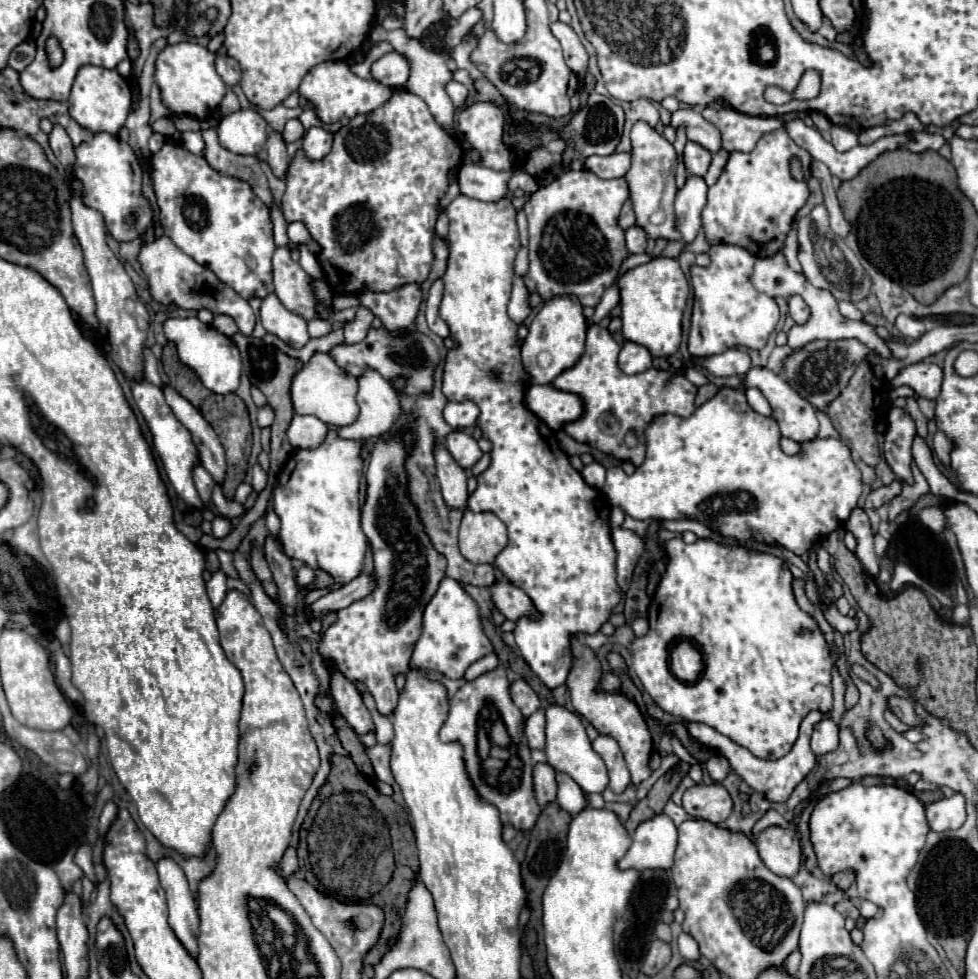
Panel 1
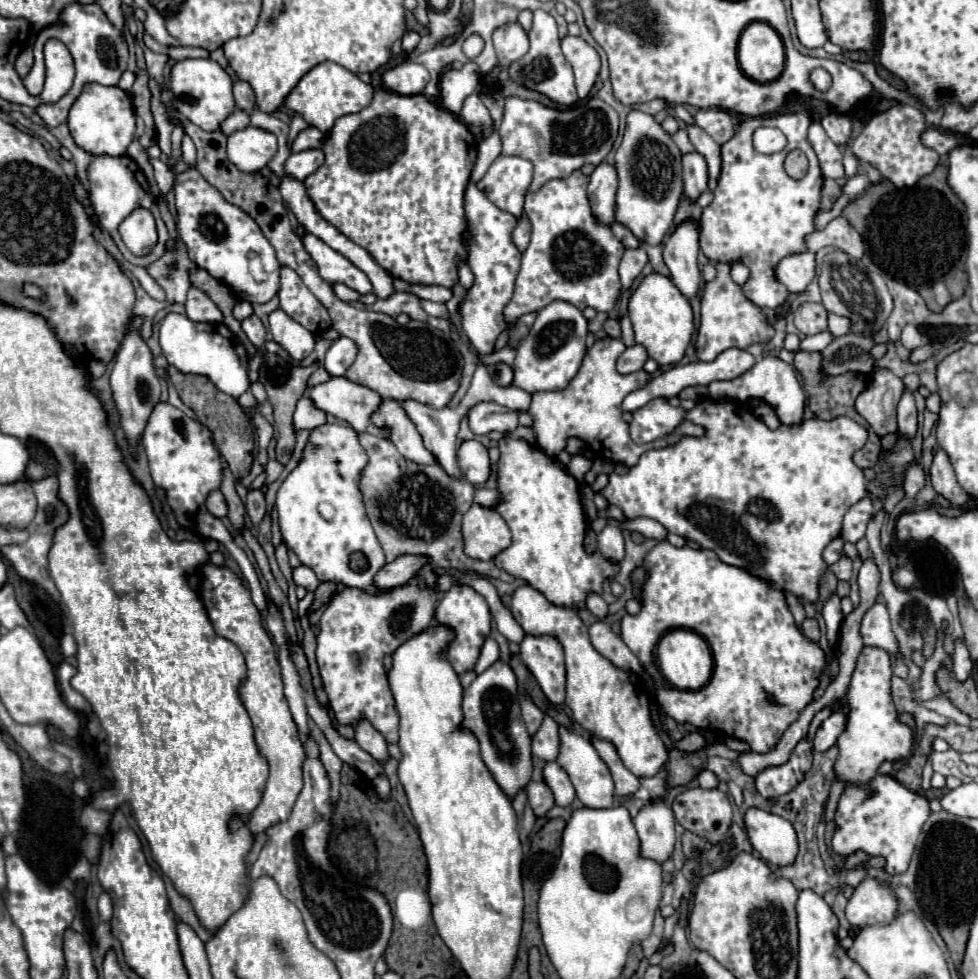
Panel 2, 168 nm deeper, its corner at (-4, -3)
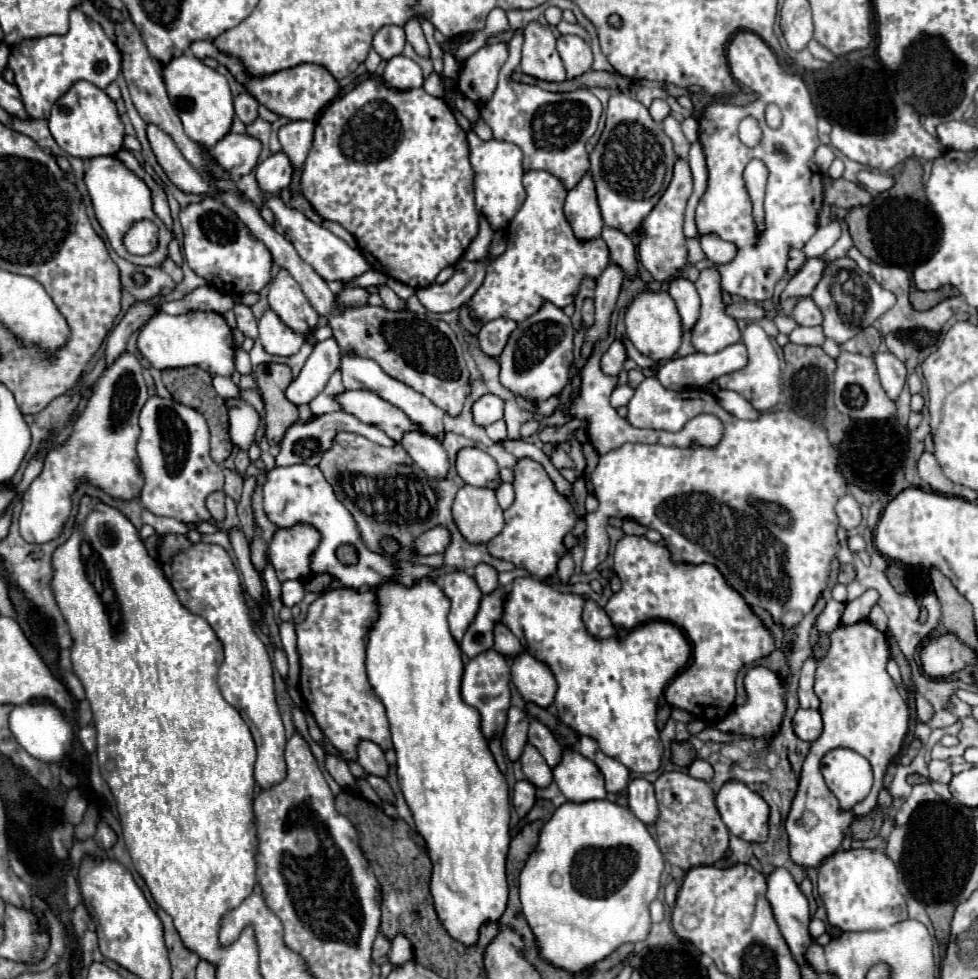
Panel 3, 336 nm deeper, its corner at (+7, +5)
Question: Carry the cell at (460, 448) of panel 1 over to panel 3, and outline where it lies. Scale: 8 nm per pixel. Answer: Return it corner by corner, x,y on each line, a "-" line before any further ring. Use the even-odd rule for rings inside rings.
480,447
460,449
456,455
456,471
468,485
490,489
496,489
500,485
496,461

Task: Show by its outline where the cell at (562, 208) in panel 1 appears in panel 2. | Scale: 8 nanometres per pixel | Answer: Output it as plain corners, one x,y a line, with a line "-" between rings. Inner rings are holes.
575,171
567,179
547,181
539,191
527,193
525,213
531,223
531,243
521,257
513,299
503,309
505,323
513,323
527,313
537,313
557,299
581,311
593,307
607,313
615,307
621,293
617,267
623,257
623,245
613,237
611,227
597,223
591,215
587,183
589,177

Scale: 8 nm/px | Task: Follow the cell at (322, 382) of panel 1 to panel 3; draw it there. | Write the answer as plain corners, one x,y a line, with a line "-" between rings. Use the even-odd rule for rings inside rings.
358,389
358,391
342,391
336,395
340,407
358,417
366,425
374,425
382,429
390,439
400,441
404,431
414,431
414,423
392,403
380,399
376,393

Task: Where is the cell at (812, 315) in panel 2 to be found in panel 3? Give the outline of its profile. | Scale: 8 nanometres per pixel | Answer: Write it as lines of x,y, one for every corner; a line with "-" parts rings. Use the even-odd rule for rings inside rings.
804,297
800,299
794,309
792,309
792,319
798,323
798,325
820,325
822,323
822,315
820,315
820,309
812,303
810,297

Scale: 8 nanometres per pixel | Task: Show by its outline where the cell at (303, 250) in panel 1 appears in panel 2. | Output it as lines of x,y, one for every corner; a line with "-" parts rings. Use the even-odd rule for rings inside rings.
333,285
333,291
341,301
357,301
361,297
357,291
349,289
347,285

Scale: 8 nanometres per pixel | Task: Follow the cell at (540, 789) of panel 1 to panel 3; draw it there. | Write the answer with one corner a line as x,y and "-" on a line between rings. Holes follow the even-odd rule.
518,781
514,785
514,799
512,799
514,809
518,811
518,815
524,817
532,809
534,801
536,801
536,787
528,781

